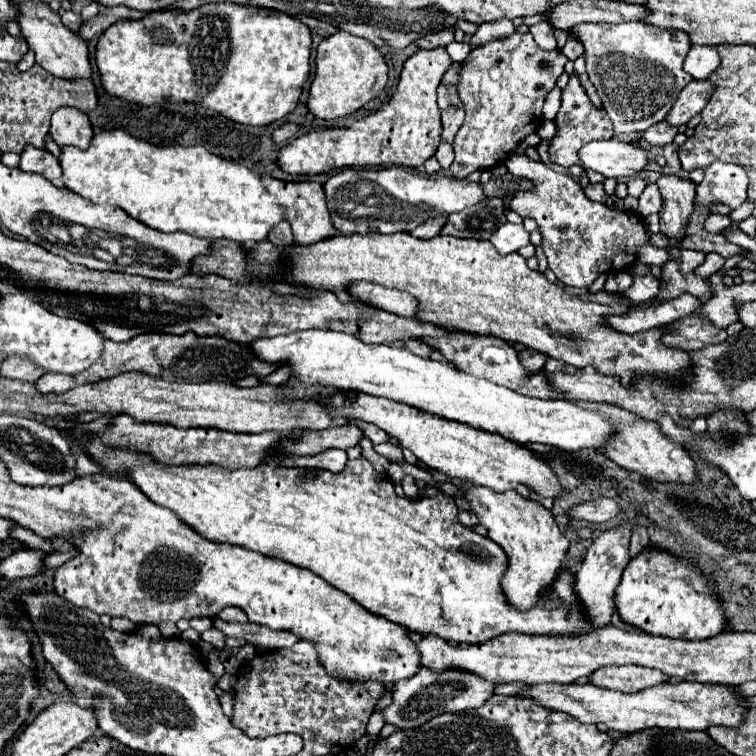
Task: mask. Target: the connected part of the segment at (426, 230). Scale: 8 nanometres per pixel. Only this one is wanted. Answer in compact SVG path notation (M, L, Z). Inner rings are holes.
M435 217L435 219L431 219L431 221L425 221L425 223L419 225L417 229L413 229L411 235L423 237L423 239L431 239L431 237L435 237L435 235L441 233L441 229L443 229L445 223L447 223L447 217Z

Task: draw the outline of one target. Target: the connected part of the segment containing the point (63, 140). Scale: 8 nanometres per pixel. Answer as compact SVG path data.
M59 107L53 113L49 133L57 145L73 145L79 149L87 149L93 137L93 129L91 129L87 115L71 107Z

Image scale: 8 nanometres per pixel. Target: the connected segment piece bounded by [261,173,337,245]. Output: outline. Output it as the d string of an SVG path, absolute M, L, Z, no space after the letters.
M261 173L261 181L263 181L263 187L271 195L275 195L277 201L285 207L287 221L291 225L295 243L311 245L311 243L317 243L331 235L337 235L337 231L331 225L331 217L329 217L329 211L325 205L325 193L323 193L321 183L317 183L317 181L279 181L265 173Z

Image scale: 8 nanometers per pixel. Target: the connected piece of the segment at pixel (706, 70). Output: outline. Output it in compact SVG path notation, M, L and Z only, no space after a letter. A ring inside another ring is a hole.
M693 45L687 53L683 69L691 73L693 79L707 79L719 65L719 53L715 45Z

